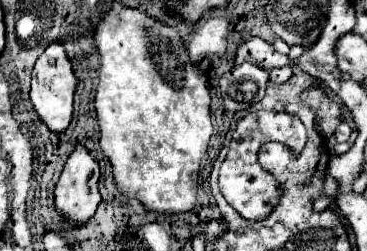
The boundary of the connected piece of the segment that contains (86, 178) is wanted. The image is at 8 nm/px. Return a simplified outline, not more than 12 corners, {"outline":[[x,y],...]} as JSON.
{"outline":[[76,146],[56,184],[56,208],[84,224],[100,204],[100,166]]}

